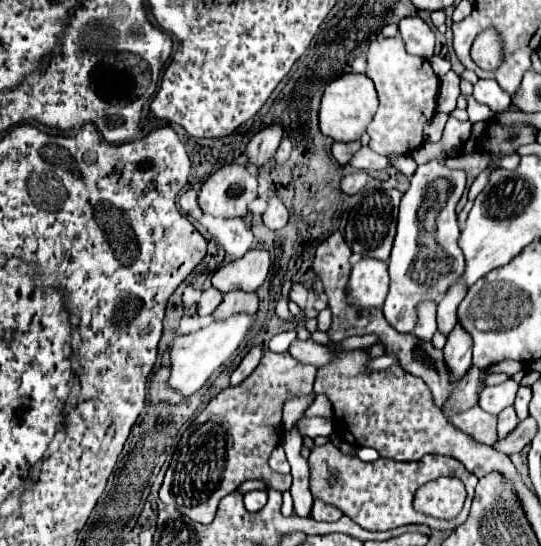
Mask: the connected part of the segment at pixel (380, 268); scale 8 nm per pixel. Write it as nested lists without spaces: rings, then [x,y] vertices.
[[[361,259],[353,265],[347,283],[347,303],[355,309],[379,309],[387,297],[387,263]]]

